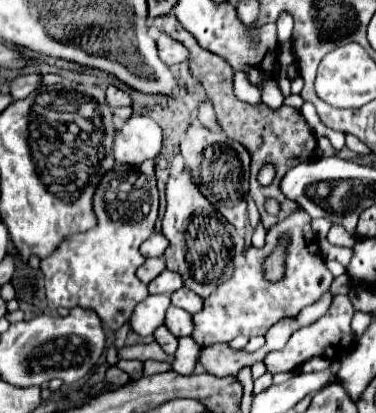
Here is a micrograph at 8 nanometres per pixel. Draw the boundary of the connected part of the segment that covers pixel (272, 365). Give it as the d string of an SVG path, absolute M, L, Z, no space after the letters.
M335 296L325 316L321 316L317 322L313 322L309 326L303 326L297 332L293 332L283 350L269 352L265 356L263 362L265 362L267 370L271 374L275 374L275 372L291 372L291 370L299 368L303 362L307 362L313 356L321 356L321 358L329 358L329 360L341 360L341 356L351 352L353 346L355 346L355 336L353 336L353 330L351 330L353 310L355 308L353 308L353 304L349 302L347 296Z

